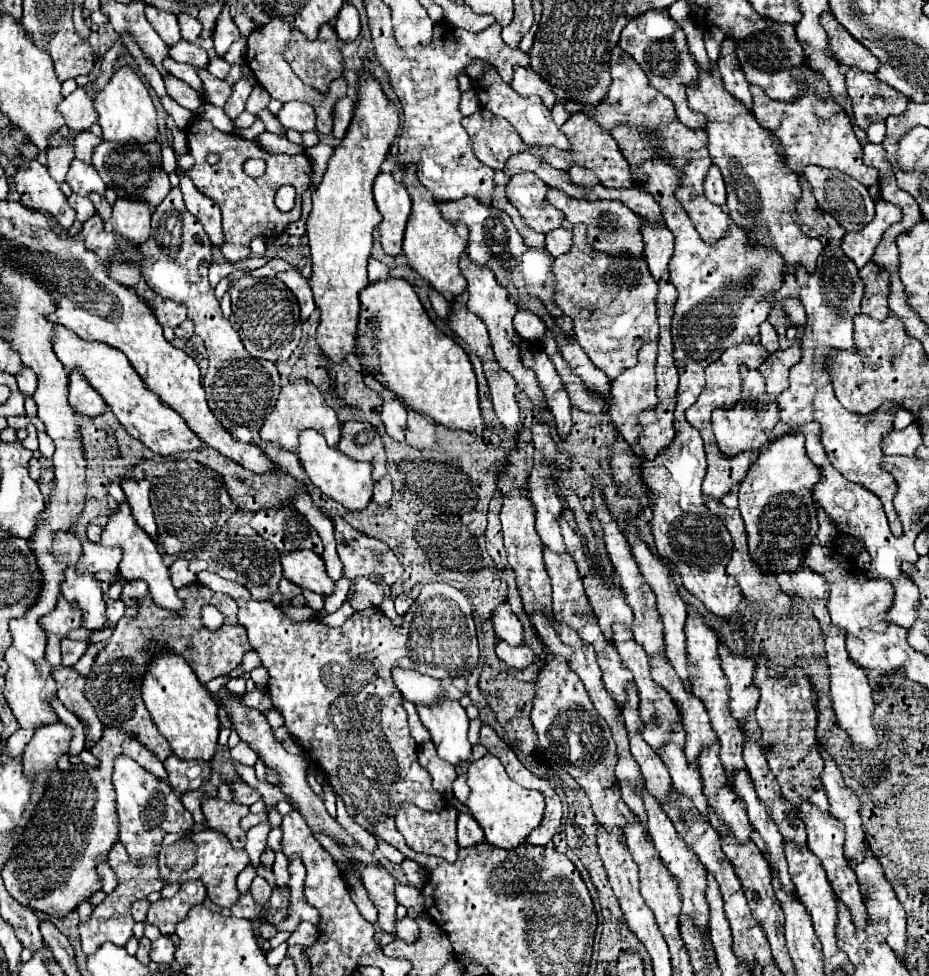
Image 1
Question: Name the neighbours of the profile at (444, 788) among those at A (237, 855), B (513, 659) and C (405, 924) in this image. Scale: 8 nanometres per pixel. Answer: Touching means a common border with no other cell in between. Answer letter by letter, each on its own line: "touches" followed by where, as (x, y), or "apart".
A: apart
B: apart
C: apart

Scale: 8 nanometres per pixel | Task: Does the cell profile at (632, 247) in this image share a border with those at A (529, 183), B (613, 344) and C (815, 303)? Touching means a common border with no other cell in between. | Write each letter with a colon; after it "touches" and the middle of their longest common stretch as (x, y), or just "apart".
A: touches (552, 205)
B: touches (602, 251)
C: apart

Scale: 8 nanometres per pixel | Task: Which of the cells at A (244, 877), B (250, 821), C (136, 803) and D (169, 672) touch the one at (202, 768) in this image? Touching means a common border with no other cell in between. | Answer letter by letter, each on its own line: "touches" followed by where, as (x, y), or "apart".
A: apart
B: apart
C: touches (173, 788)
D: touches (189, 760)

